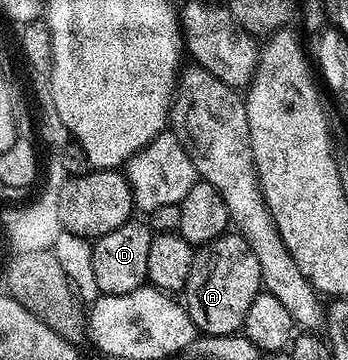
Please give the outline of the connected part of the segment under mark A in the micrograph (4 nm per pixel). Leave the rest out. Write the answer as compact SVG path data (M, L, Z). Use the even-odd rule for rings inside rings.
M238 232L222 234L198 247L185 291L185 305L196 331L213 336L240 333L245 312L249 312L249 304L261 293L262 284L261 264L257 264L253 248Z

